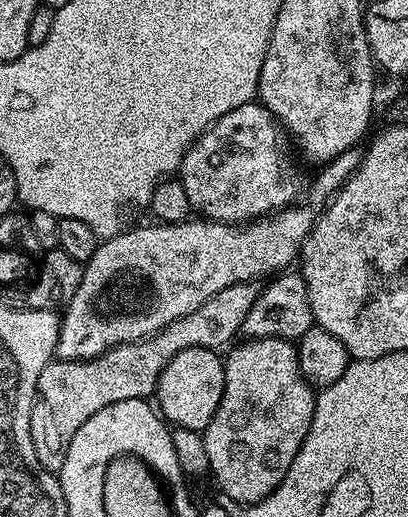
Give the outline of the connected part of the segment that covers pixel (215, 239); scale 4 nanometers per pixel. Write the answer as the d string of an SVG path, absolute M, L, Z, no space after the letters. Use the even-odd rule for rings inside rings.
M361 149L346 150L332 161L325 163L318 179L310 186L310 202L303 206L291 204L283 210L242 225L209 220L187 220L177 225L155 224L140 226L136 230L123 229L113 238L105 239L96 248L92 260L82 267L82 283L76 288L76 296L67 302L58 327L59 359L67 362L84 362L98 358L113 346L123 346L125 342L145 342L165 330L173 322L186 318L196 308L200 308L212 296L229 286L241 282L254 282L261 274L274 276L295 265L302 253L302 245L312 232L320 211L330 202L342 186L358 170L364 157Z

